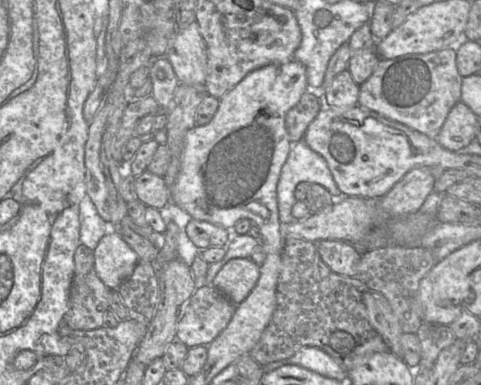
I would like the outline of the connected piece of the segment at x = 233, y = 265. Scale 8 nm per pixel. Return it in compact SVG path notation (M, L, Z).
M233 258L217 273L212 285L239 305L253 290L259 277L260 266L250 258Z

